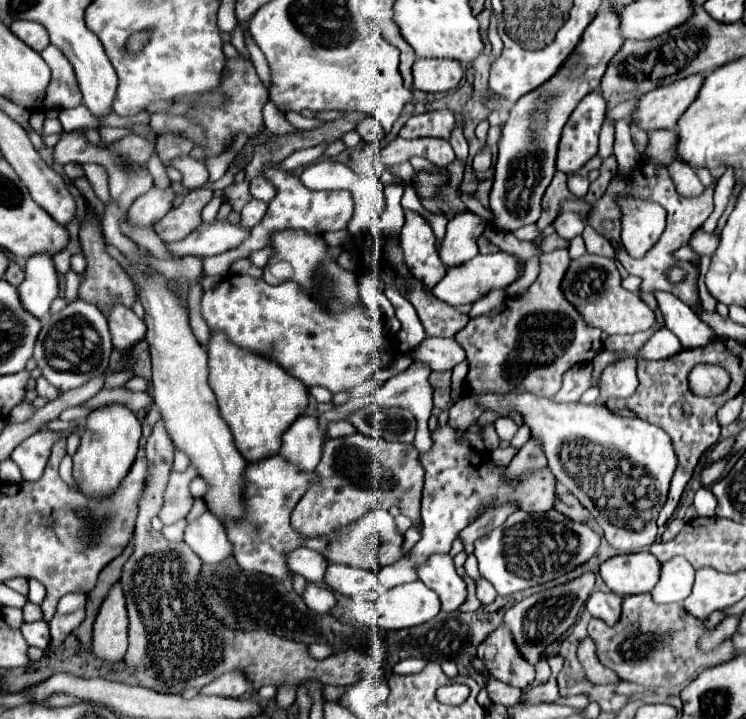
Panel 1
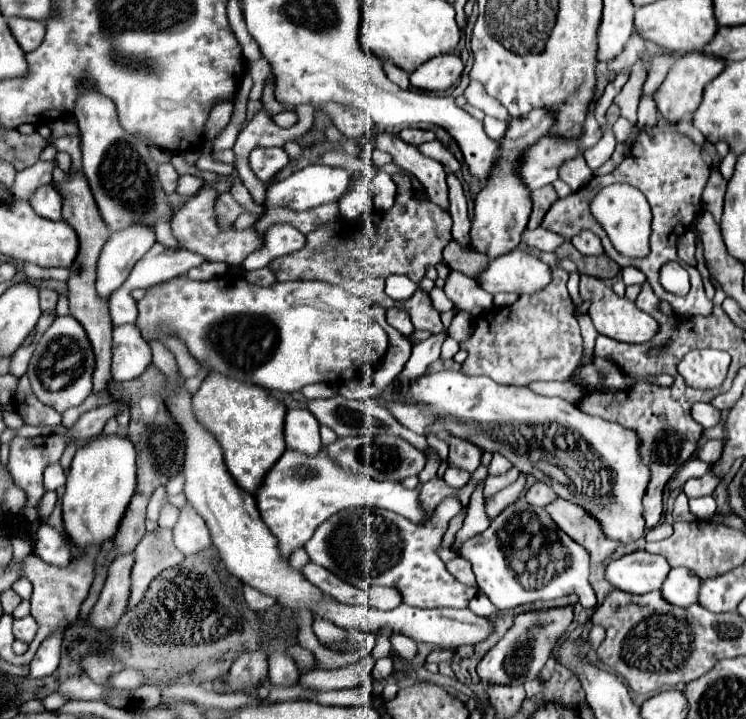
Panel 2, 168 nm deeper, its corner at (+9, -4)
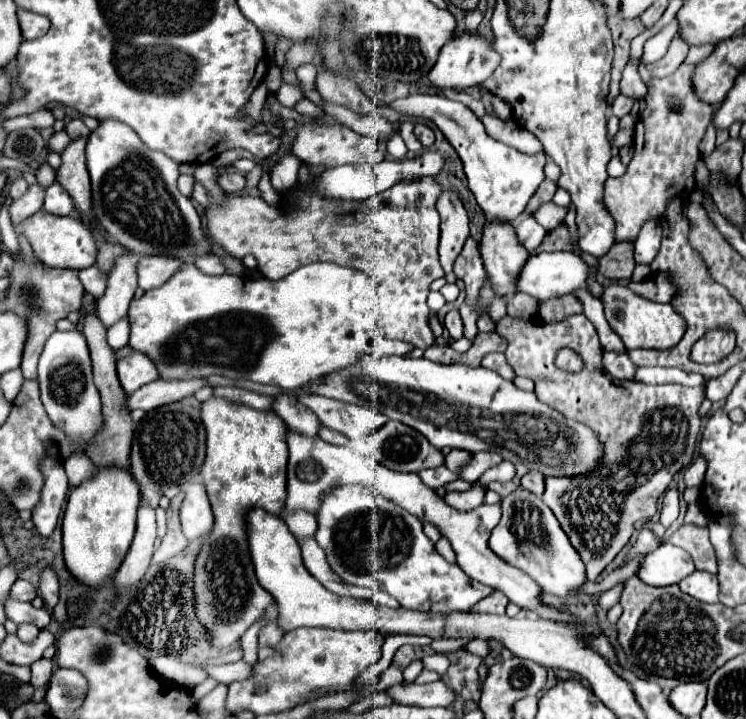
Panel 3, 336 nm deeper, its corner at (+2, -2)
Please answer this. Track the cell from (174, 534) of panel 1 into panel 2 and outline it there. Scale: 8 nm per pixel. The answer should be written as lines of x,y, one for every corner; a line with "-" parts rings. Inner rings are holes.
171,503
163,505
161,515
159,515
159,525
161,525
161,527
169,527
169,529
171,529
171,525
175,525
175,523
177,523
177,513
179,513
179,509
177,509
177,507
173,507

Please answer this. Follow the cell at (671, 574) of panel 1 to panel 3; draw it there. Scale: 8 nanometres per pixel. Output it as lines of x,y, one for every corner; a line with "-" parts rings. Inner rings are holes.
694,571
692,575
684,577
678,587
686,595
692,595
694,599
700,599
702,603
718,603
718,579
716,579
716,575
710,575
704,571

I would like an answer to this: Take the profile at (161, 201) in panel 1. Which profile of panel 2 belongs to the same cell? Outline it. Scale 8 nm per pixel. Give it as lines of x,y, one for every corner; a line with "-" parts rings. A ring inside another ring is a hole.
131,225
121,233
111,233
97,261
97,295
109,299
111,293
125,283
133,265
153,243
155,233
151,229
141,229
141,225

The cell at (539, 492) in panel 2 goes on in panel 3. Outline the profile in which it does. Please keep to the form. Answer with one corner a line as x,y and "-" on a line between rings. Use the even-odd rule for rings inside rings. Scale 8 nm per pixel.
528,471
522,477
522,487
532,491
534,495
542,495
544,493
544,475
540,475
540,471

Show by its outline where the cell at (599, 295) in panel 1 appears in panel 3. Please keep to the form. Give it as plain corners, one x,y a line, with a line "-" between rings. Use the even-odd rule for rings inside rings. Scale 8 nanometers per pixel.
618,283
608,285
604,289
602,303
604,303
604,313
610,329
624,341
626,349
666,349
676,345
684,335
686,323
670,305
648,301
632,293
624,285

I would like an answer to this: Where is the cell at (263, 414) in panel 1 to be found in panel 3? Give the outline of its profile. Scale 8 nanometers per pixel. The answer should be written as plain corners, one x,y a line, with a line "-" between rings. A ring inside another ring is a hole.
224,397
204,401
200,417
208,433
202,479
216,523
196,559
196,615
210,629
212,645
228,647
238,641
264,613
264,607
272,603
272,595
260,587
254,575
244,533
244,513
252,507
260,507
280,515
286,501
288,425
274,411
258,411

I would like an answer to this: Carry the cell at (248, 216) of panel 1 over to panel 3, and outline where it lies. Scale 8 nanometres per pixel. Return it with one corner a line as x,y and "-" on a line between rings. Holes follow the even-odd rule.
220,173
218,183
226,193
240,193
246,189
246,179
240,173

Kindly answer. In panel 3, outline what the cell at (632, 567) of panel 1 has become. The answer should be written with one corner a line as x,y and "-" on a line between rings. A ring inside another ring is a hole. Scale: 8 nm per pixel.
664,543
640,561
640,569
636,575
648,585
666,587
680,583
694,569
696,567
684,549

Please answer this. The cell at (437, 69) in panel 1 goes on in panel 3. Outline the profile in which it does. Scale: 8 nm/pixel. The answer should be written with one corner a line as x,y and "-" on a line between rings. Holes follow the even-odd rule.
464,33
458,39
452,39
450,43
446,43
440,51
440,57
436,61
436,65
432,67
432,71
426,75
426,79
440,87
440,89
466,89
466,87
476,87
478,83
482,83
498,65
500,57
490,51
490,45
480,37
480,35
472,35
472,33

